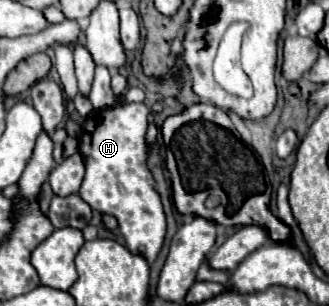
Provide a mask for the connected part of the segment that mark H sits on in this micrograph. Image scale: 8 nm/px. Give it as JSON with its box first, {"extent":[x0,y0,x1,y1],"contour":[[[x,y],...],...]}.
{"extent":[78,104,166,264],"contour":[[[114,104],[112,108],[94,110],[86,118],[78,134],[78,150],[86,164],[86,176],[78,194],[92,210],[114,216],[126,238],[126,246],[152,264],[164,242],[166,218],[152,172],[146,166],[150,152],[146,142],[148,112],[144,104]]]}

